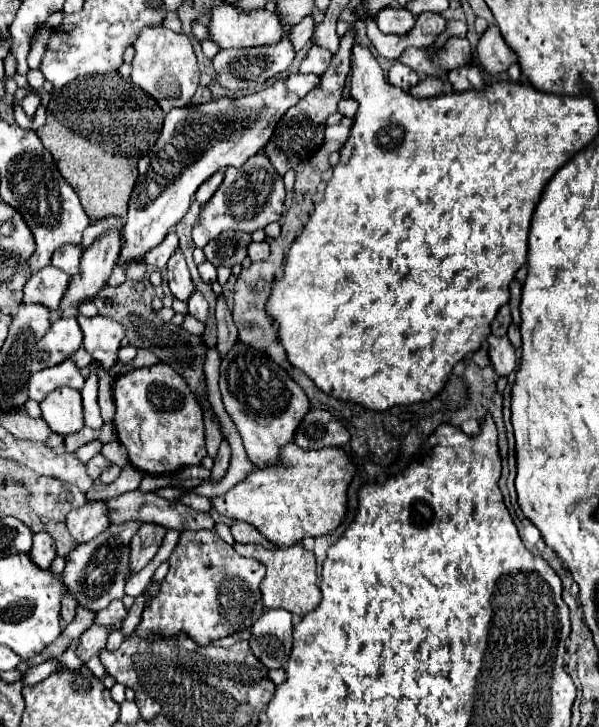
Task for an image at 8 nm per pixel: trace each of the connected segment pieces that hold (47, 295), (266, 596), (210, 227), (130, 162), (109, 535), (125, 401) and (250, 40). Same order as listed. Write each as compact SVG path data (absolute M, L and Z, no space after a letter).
M51 265L39 269L25 283L23 303L37 303L37 305L49 307L51 311L57 311L59 299L63 297L63 291L67 289L69 279L71 277L65 271L59 271Z
M233 545L235 551L243 557L255 557L267 567L267 575L261 581L261 593L265 607L281 607L297 617L305 617L319 605L321 591L317 587L317 573L315 573L315 555L307 551L303 545L291 545L287 549L265 549L259 545Z
M259 151L257 155L249 157L243 167L225 169L223 183L219 185L215 195L201 207L201 213L193 227L193 241L199 249L203 249L211 239L215 239L215 235L219 235L225 229L245 233L263 229L265 225L279 221L283 213L283 201L285 201L283 177L271 167L269 157L263 151Z
M119 73L79 75L79 79L73 79L61 89L53 89L51 101L47 105L47 123L37 129L37 135L51 151L61 175L75 189L83 209L93 221L127 215L127 201L137 181L137 161L147 151L151 151L163 125L159 121L151 123L151 115L161 115L161 109L153 103L153 99L139 95L131 79L125 79Z
M133 521L109 525L101 535L87 543L77 543L65 555L65 569L63 569L63 583L77 599L79 607L89 611L105 609L113 599L123 599L123 587L127 579L127 551L133 537Z
M155 363L119 375L113 383L113 399L117 407L113 417L117 439L127 449L131 465L139 471L149 475L173 473L187 465L199 465L207 455L203 411L199 411L199 403L187 391L187 383L171 367Z
M231 3L217 5L209 9L209 39L215 41L221 49L231 49L231 47L255 47L255 45L267 45L267 43L277 43L281 39L281 23L279 15L273 11L265 9L253 9L253 11L243 11L237 9Z

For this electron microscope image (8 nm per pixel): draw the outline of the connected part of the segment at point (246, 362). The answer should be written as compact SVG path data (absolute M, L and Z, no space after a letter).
M241 341L221 359L219 389L223 405L241 433L249 459L255 465L279 463L279 449L295 439L299 423L311 409L305 391L265 351Z

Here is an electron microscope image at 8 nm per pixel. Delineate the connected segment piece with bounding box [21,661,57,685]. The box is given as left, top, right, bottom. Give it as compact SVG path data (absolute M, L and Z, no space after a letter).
M45 661L45 663L41 663L41 665L35 665L35 667L31 667L31 671L27 671L25 675L23 675L23 685L35 685L35 683L39 683L39 681L43 681L43 679L47 679L51 673L55 673L57 671L57 661Z

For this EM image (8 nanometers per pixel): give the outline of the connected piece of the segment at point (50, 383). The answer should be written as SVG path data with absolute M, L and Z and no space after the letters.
M67 359L55 367L47 367L39 373L33 373L29 379L29 397L35 401L43 401L51 391L59 389L59 387L73 387L73 389L81 389L85 383L85 379L81 377L77 365L73 363L73 359Z

